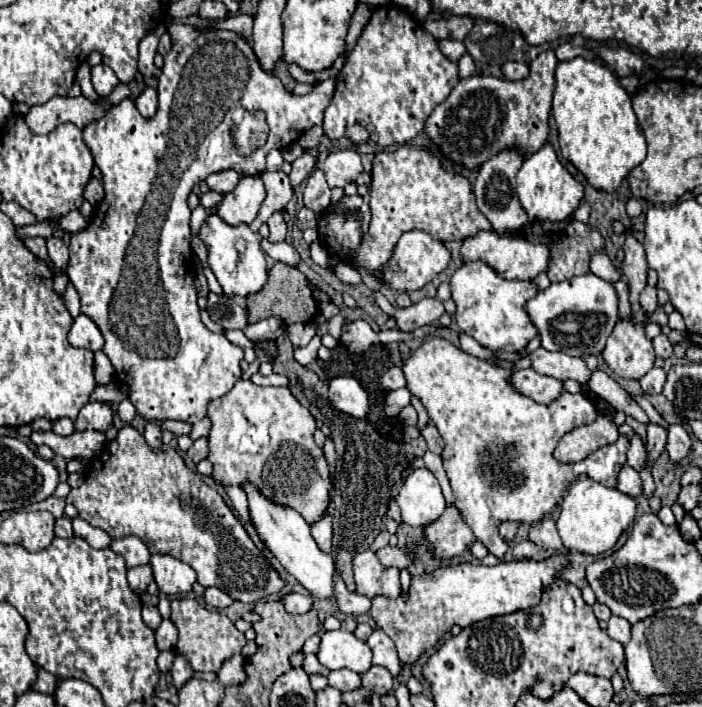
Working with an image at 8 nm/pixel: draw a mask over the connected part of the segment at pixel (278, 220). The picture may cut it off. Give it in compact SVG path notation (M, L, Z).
M274 212L274 214L268 218L268 226L270 226L268 240L270 240L272 244L276 244L276 242L284 242L288 230L286 230L286 222L284 222L284 218L282 218L280 212Z

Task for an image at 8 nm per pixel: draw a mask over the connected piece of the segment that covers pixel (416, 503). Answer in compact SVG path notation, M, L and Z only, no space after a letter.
M416 468L406 480L396 498L402 520L408 526L426 526L442 516L446 500L436 476L426 468Z

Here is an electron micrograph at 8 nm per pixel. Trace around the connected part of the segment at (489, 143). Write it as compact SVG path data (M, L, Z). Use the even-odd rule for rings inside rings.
M546 50L532 60L530 76L526 80L510 82L494 76L464 78L430 114L424 132L442 148L444 156L466 168L476 168L506 148L518 148L530 156L548 138L548 114L556 82L556 66L558 58L554 50Z

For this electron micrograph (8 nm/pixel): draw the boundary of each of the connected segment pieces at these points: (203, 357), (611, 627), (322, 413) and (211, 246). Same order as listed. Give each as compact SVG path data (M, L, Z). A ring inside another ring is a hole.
M172 22L166 24L166 30L172 36L172 50L164 56L162 74L158 78L158 110L156 110L156 114L152 118L134 120L134 104L132 104L130 98L124 98L122 102L118 102L116 106L106 110L106 114L102 118L92 120L82 130L84 142L90 148L90 152L94 156L94 162L96 162L96 166L102 172L102 184L104 184L106 196L104 196L100 208L94 210L88 226L82 232L76 232L76 234L70 236L70 260L68 260L68 266L66 266L66 274L68 274L72 286L76 288L78 296L80 296L80 310L82 310L82 314L92 318L96 322L96 326L100 328L100 332L104 336L102 352L110 358L110 362L114 366L116 382L124 384L128 388L128 400L134 404L136 414L140 414L142 418L146 418L150 422L154 422L154 420L182 420L182 422L188 422L188 424L196 424L196 422L200 422L206 416L208 402L218 398L218 396L224 396L226 392L230 392L230 388L240 380L240 374L242 374L240 360L242 360L244 350L240 346L232 344L224 334L210 332L202 324L202 320L200 320L200 310L198 310L198 304L196 304L198 294L194 290L194 276L196 276L196 272L194 272L194 266L192 266L194 262L192 262L192 250L190 250L190 226L188 226L188 222L190 222L190 208L186 204L188 194L192 192L192 188L196 184L204 182L210 174L222 172L222 170L228 170L228 168L236 170L240 176L260 176L262 174L260 170L264 170L264 158L266 158L266 154L272 148L280 148L282 150L288 144L292 144L296 138L300 138L300 134L304 130L322 124L324 110L330 104L332 94L334 94L334 78L318 82L314 86L314 90L310 94L306 94L306 96L294 96L294 94L284 90L282 82L274 74L264 72L260 68L258 58L254 56L250 44L244 38L240 38L236 32L228 32L228 30L208 32L208 30L198 30L194 26L172 24ZM236 108L244 108L244 110L250 110L250 112L260 110L264 114L264 118L266 118L266 124L268 124L268 142L264 146L256 148L248 156L238 154L238 150L232 144L232 110L236 110Z
M612 616L610 620L608 620L608 636L610 638L614 638L614 640L618 640L622 646L626 646L628 642L630 642L630 622L628 620L624 620L624 618L618 618L618 616Z
M284 334L278 340L280 354L274 360L274 372L286 374L294 380L290 386L292 394L298 398L302 406L306 406L314 418L320 418L332 434L332 440L336 444L336 472L334 472L334 510L332 510L332 526L334 526L334 538L332 538L332 554L336 560L336 570L340 572L340 578L346 582L350 590L354 590L354 578L352 578L352 558L366 550L374 538L382 530L382 518L388 510L388 490L390 484L400 482L402 470L412 466L412 460L416 456L424 456L426 440L420 436L412 442L390 442L382 438L366 420L354 420L352 416L346 416L342 412L334 412L330 408L330 400L326 396L326 382L320 380L312 370L300 366L292 358L292 342Z
M216 214L208 216L200 228L200 240L208 248L208 264L220 282L224 294L230 296L250 296L256 294L266 284L266 262L260 248L260 236L252 232L246 224L230 226L222 222Z

